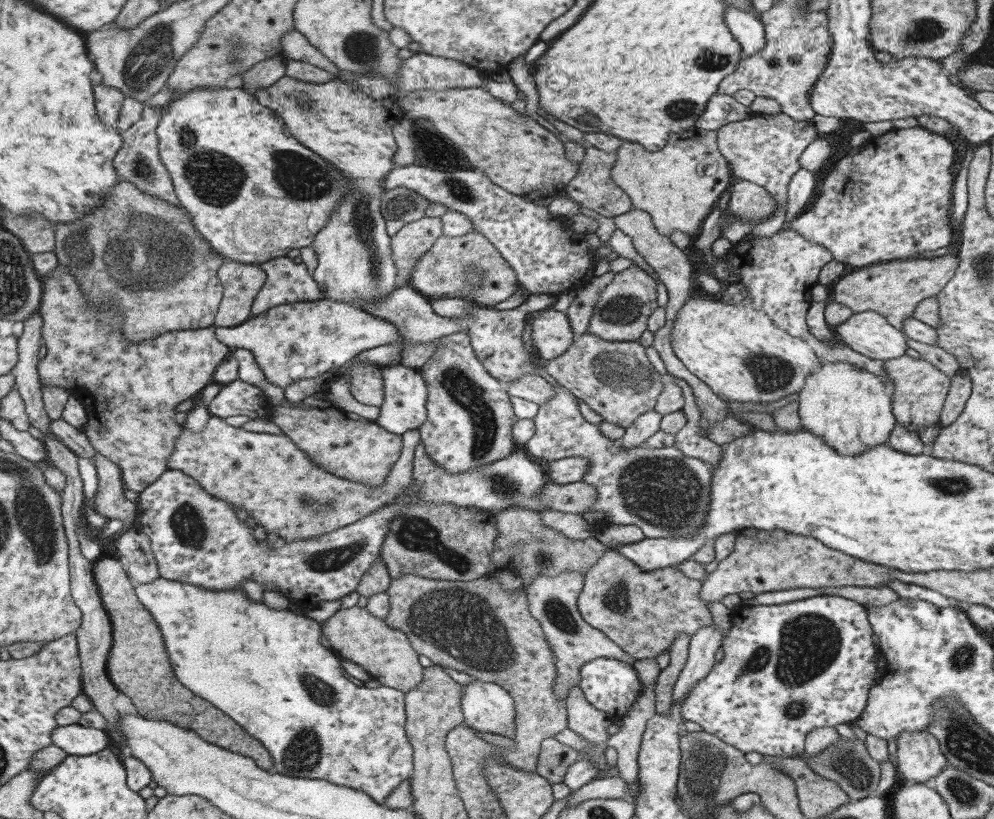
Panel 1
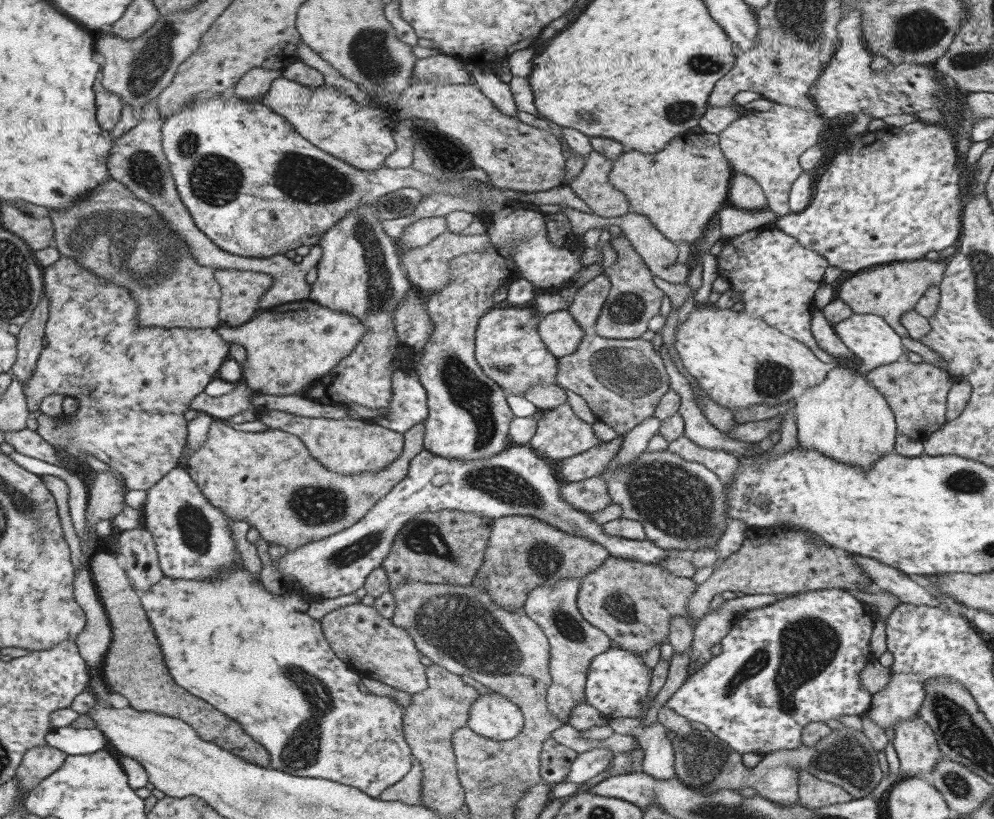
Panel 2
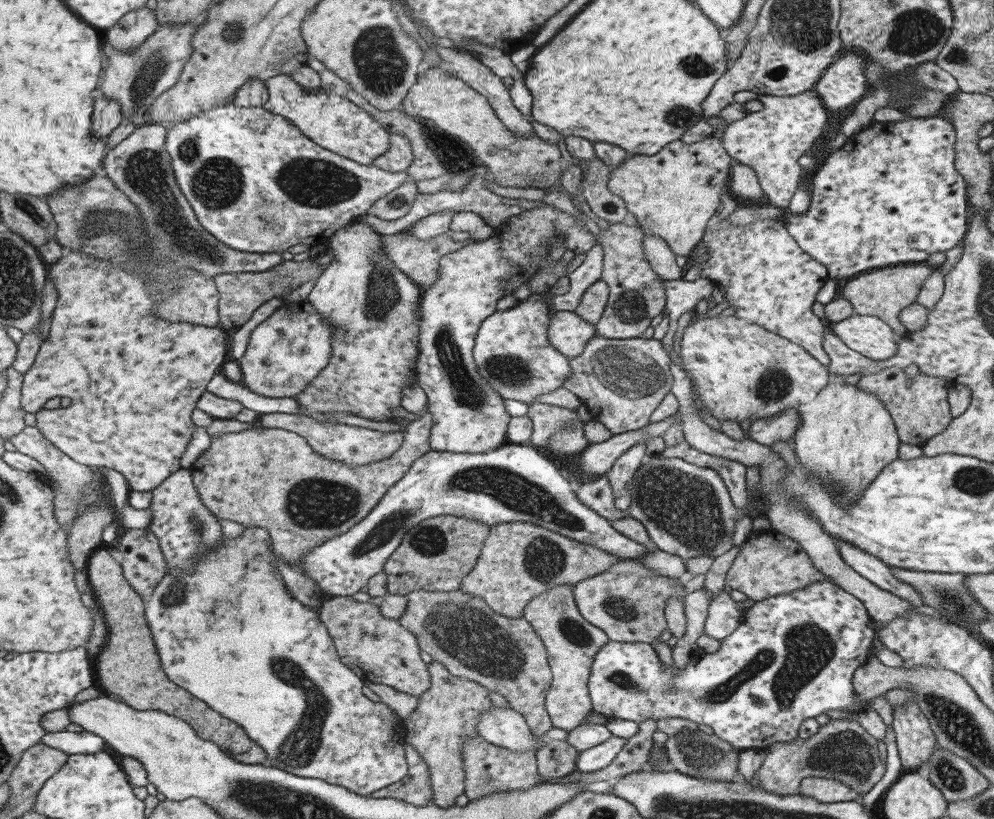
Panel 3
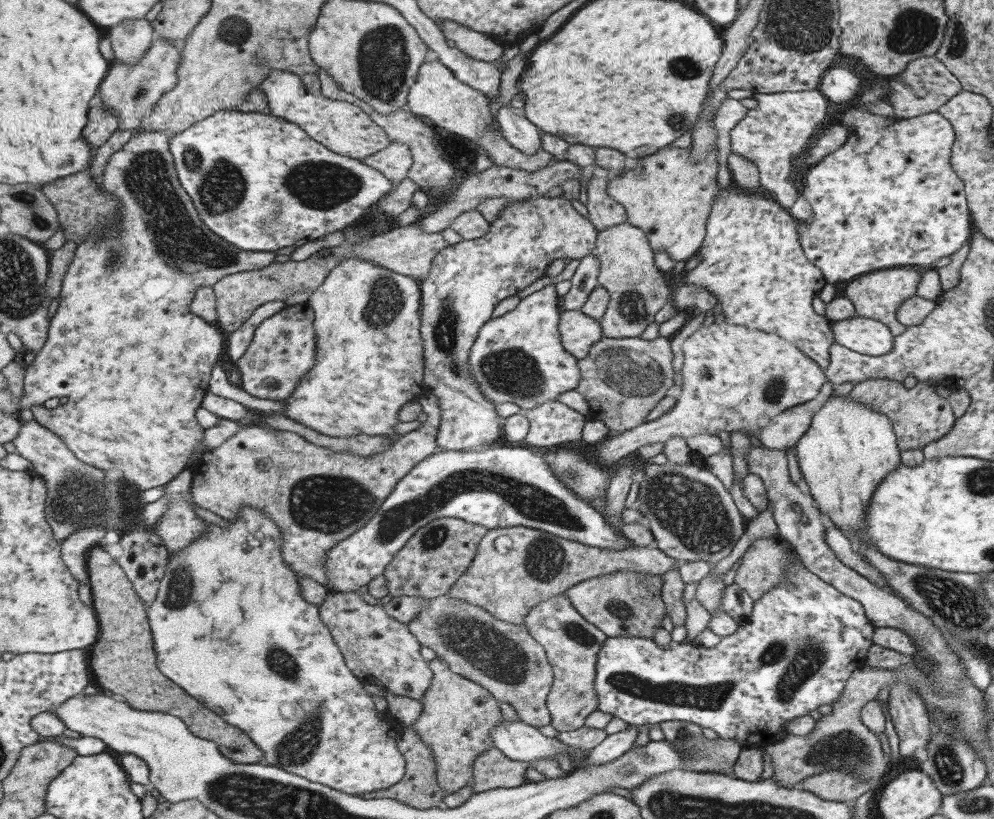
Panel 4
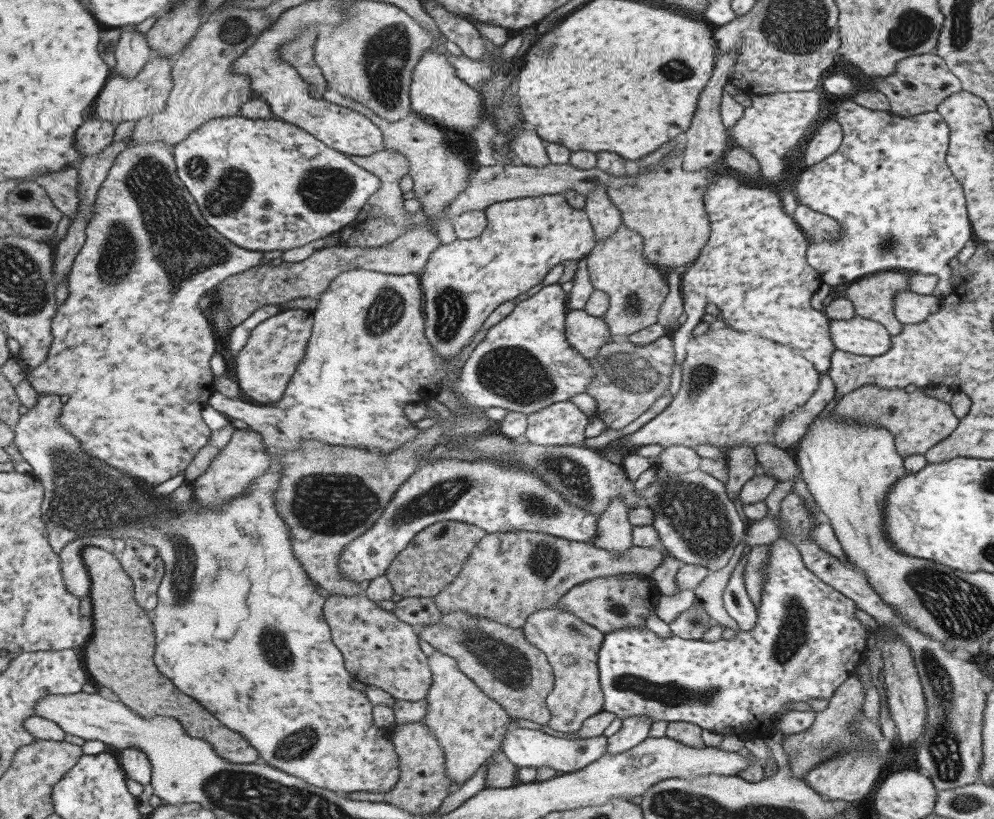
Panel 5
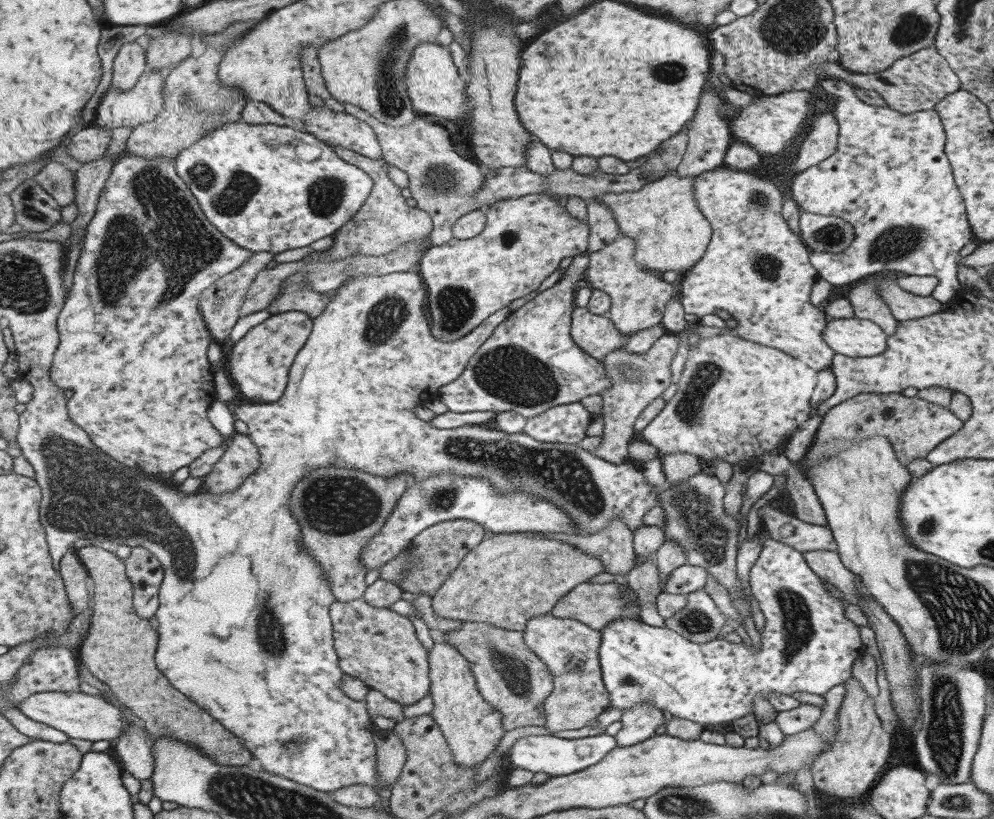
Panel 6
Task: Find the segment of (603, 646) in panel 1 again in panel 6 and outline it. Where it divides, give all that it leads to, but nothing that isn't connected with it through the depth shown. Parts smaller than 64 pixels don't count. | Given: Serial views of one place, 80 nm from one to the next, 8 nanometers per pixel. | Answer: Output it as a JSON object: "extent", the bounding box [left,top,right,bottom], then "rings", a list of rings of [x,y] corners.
{"extent":[522,612,610,733],"rings":[[[549,612],[545,614],[539,614],[534,616],[533,618],[529,618],[528,622],[526,623],[526,627],[522,630],[522,639],[524,643],[527,645],[527,648],[531,650],[535,656],[538,656],[542,661],[543,664],[547,667],[547,670],[551,673],[552,676],[552,689],[551,693],[547,695],[547,698],[544,700],[543,709],[545,710],[545,724],[543,725],[545,729],[550,731],[551,733],[558,732],[558,731],[565,731],[565,730],[577,730],[583,727],[589,727],[597,721],[597,716],[601,715],[607,707],[610,706],[608,692],[605,690],[601,673],[600,673],[600,666],[598,661],[598,646],[600,643],[600,632],[597,630],[593,630],[589,626],[585,626],[585,624],[581,624],[577,622],[575,619],[571,618],[557,618],[553,616]]]}

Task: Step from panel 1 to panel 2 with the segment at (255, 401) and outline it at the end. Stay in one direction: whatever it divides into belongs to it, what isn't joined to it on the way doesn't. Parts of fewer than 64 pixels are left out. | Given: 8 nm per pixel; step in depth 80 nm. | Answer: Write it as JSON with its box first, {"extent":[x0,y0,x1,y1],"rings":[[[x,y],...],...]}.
{"extent":[191,381,250,419],"rings":[[[244,381],[240,383],[240,389],[236,389],[229,394],[211,396],[203,391],[192,402],[191,408],[204,412],[211,418],[223,419],[233,418],[241,412],[245,412],[250,406],[249,396],[247,395],[248,387]]]}

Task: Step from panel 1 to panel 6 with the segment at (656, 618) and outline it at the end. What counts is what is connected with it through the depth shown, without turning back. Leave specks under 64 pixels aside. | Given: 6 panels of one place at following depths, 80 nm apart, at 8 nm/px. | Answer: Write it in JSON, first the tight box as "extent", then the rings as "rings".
{"extent":[549,581,639,631],"rings":[[[612,581],[604,584],[583,582],[574,586],[567,594],[558,598],[549,613],[557,618],[575,619],[577,622],[598,631],[615,619],[639,620],[639,611],[634,592],[628,586],[618,586]]]}

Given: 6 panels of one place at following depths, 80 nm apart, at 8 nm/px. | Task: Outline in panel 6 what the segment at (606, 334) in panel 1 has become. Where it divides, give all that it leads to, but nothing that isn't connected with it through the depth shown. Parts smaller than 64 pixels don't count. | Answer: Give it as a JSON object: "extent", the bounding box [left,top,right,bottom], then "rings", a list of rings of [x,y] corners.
{"extent":[584,234,674,335],"rings":[[[619,234],[608,246],[588,253],[584,273],[584,278],[589,282],[591,289],[599,289],[609,296],[610,306],[607,317],[623,335],[631,335],[660,324],[661,313],[674,290],[673,284],[663,282],[660,274],[647,271],[635,263],[633,248],[635,243],[629,239],[629,236]]]}

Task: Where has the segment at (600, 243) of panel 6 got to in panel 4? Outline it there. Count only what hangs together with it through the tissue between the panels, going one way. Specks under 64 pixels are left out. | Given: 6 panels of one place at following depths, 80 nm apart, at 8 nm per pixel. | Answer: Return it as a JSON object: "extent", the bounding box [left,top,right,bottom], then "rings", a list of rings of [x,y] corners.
{"extent":[582,165,626,233],"rings":[[[594,165],[592,176],[582,188],[582,200],[586,205],[587,219],[599,233],[611,226],[625,222],[626,214],[623,206],[606,193],[606,184],[610,173]]]}

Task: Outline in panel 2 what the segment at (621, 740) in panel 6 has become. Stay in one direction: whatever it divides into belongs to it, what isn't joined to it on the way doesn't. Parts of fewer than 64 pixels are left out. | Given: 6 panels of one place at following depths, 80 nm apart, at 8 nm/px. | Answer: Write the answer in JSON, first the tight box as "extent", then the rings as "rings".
{"extent":[564,748,612,784],"rings":[[[593,748],[593,750],[587,750],[581,754],[577,753],[564,781],[583,784],[608,766],[608,762],[612,760],[612,754],[612,750],[608,748]]]}

